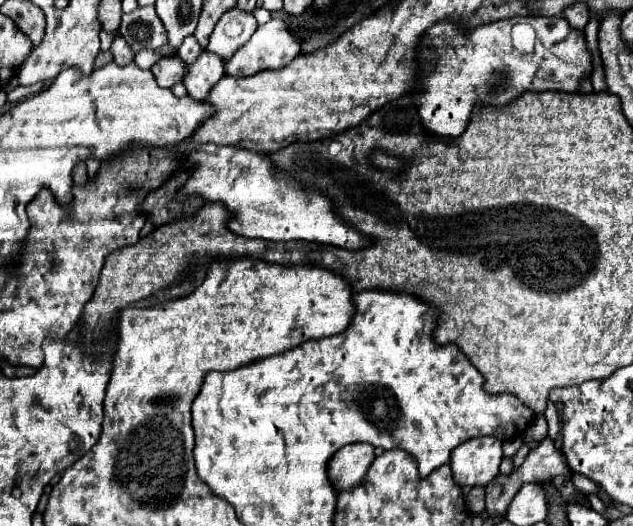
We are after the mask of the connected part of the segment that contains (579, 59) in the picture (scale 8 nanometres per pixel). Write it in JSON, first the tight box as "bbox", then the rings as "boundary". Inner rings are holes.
{"bbox":[413,16,593,136],"boundary":[[[513,16],[483,24],[465,32],[453,22],[439,22],[429,28],[421,46],[423,72],[413,88],[421,124],[437,136],[459,136],[475,104],[505,106],[527,90],[577,90],[579,78],[593,70],[585,46],[585,34],[569,28],[563,16]],[[519,22],[535,28],[533,52],[521,52],[513,46],[511,28]]]}

